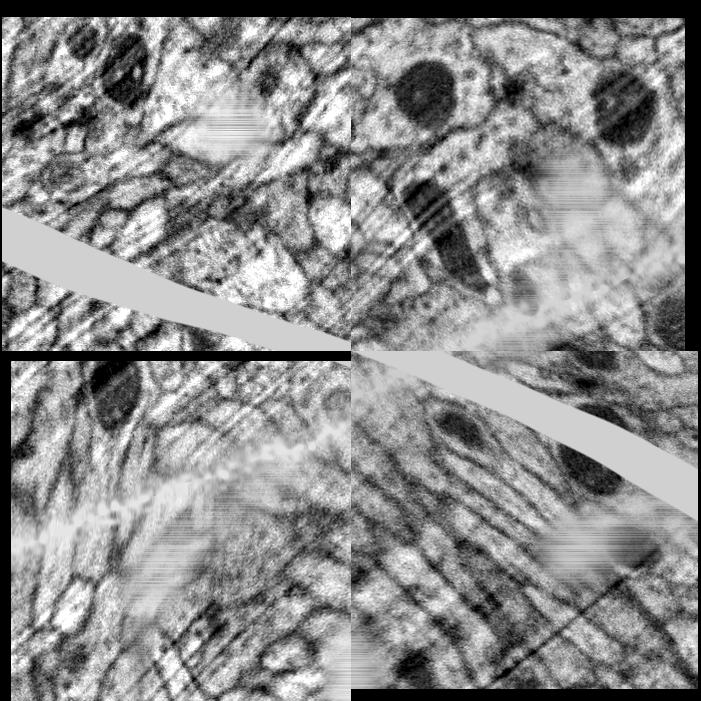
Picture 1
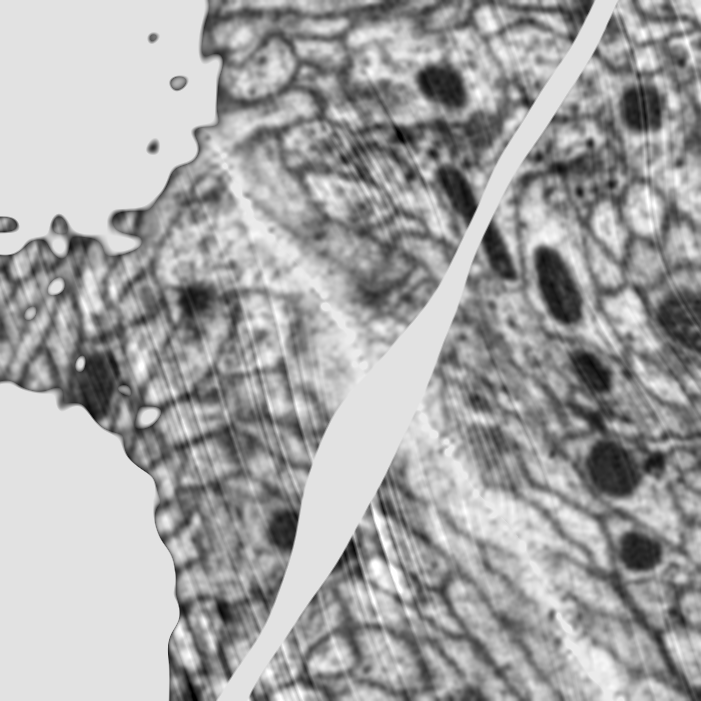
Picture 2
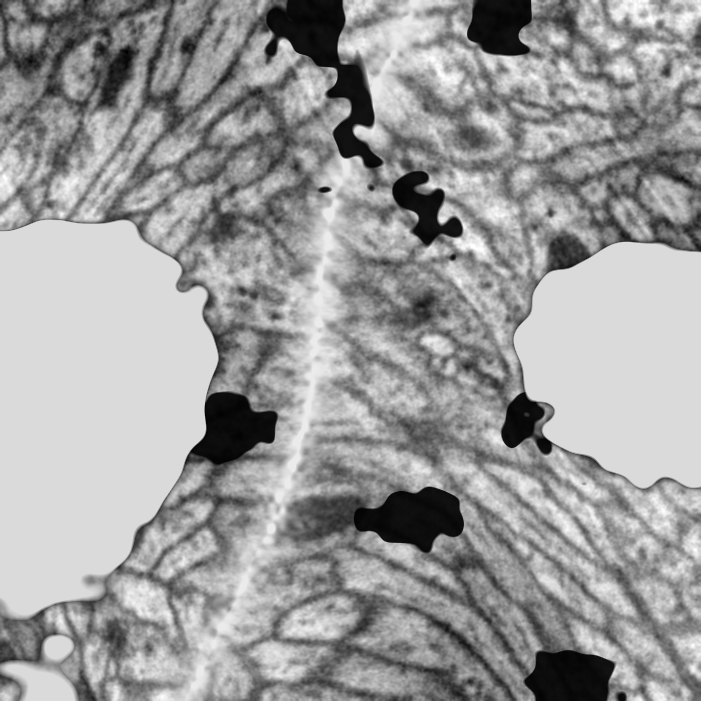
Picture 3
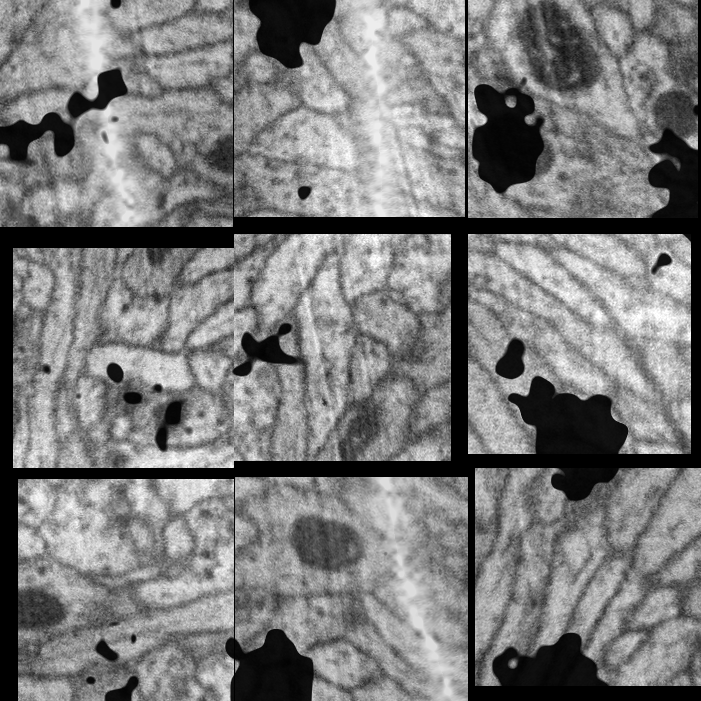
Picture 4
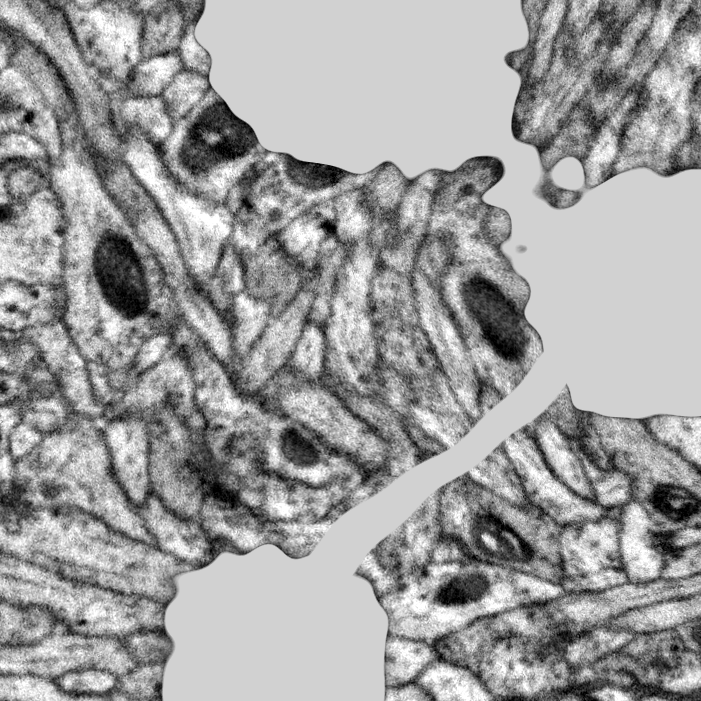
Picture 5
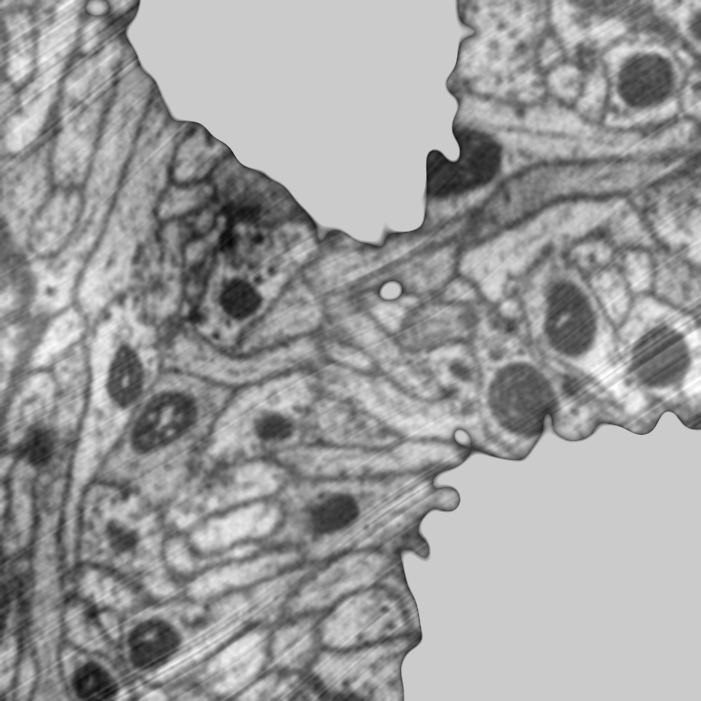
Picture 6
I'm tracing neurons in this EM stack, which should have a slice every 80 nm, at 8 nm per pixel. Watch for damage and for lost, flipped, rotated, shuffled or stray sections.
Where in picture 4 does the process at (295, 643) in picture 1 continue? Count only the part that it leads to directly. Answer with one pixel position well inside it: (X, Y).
(345, 665)

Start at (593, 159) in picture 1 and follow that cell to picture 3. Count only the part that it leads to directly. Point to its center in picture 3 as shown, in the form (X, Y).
(596, 191)

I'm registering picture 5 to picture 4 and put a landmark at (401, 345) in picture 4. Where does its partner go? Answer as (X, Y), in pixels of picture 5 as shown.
(420, 519)

